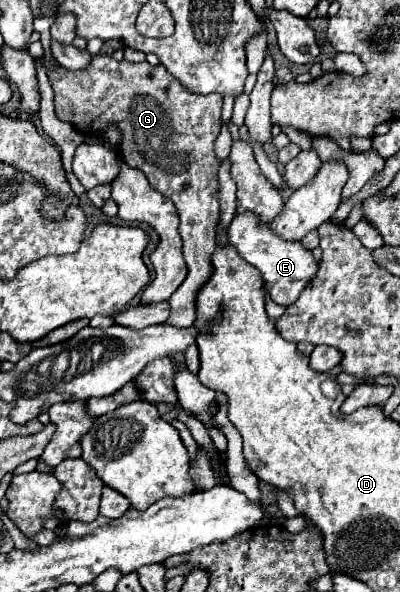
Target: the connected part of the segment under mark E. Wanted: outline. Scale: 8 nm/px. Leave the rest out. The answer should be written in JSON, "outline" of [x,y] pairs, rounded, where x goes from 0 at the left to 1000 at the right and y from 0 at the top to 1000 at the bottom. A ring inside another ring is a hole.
{"outline":[[[595,361],[570,382],[570,405],[595,422],[600,436],[640,449],[660,473],[665,497],[700,517],[725,517],[745,507],[750,490],[760,490],[795,459],[795,439],[750,409],[725,409],[690,399],[670,382],[645,382],[640,361]]]}

